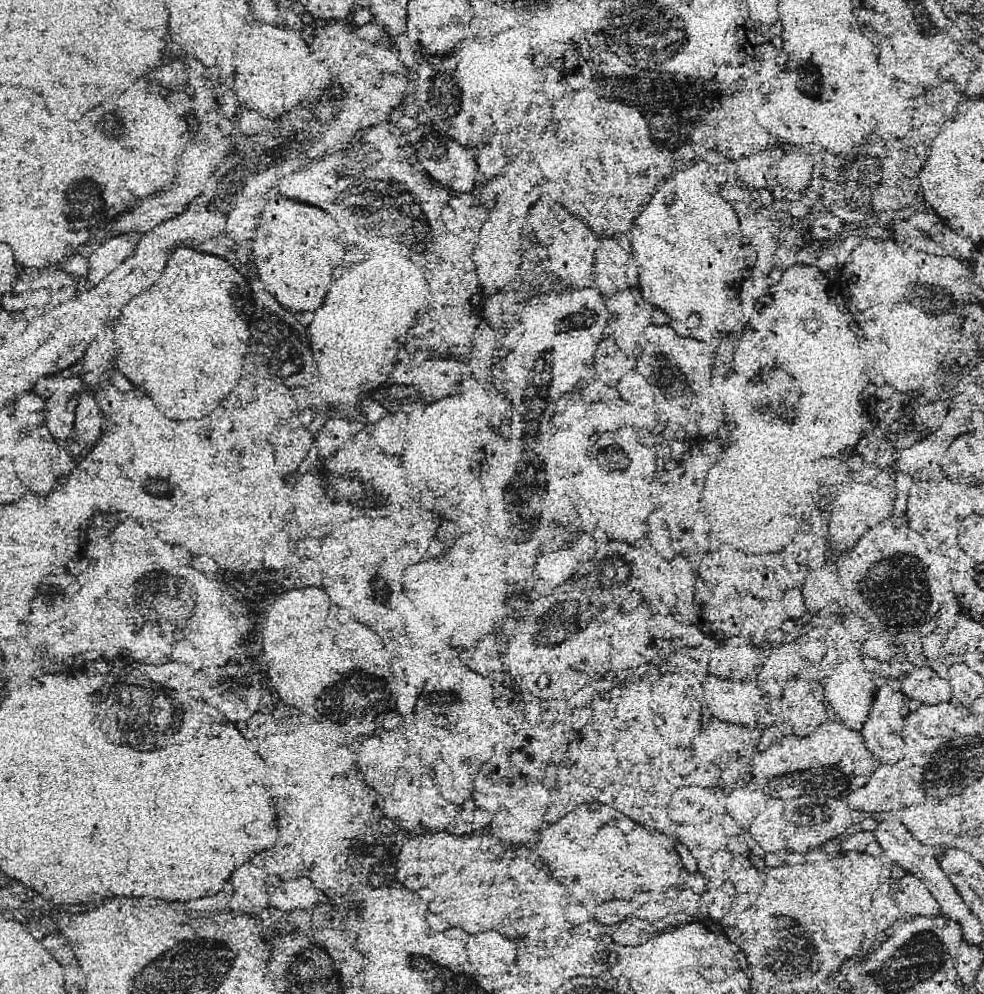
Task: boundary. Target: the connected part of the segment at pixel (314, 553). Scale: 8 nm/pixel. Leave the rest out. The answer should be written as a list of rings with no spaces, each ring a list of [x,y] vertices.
[[[309,538],[299,542],[299,558],[301,560],[315,560],[319,558],[319,542],[313,542]]]

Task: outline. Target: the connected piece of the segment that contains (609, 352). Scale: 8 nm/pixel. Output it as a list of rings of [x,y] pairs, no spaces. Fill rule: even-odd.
[[[601,340],[599,350],[595,354],[595,360],[593,360],[595,378],[601,384],[615,386],[631,370],[633,370],[631,358],[621,354],[621,350],[615,346],[613,340]]]

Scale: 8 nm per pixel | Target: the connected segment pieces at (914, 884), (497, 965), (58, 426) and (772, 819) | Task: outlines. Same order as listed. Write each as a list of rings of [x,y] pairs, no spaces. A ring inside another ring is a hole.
[[[905,874],[891,890],[895,906],[907,916],[937,916],[939,906],[919,878]]]
[[[481,932],[467,938],[467,956],[469,966],[475,974],[485,978],[497,978],[507,974],[517,961],[517,944],[515,939],[507,940],[493,932]]]
[[[80,375],[62,377],[57,390],[45,400],[43,420],[53,438],[65,440],[73,432],[73,422],[75,422],[73,412],[79,402],[78,394],[82,385]]]
[[[769,798],[767,806],[759,812],[759,816],[749,826],[749,836],[761,846],[765,852],[779,852],[783,848],[783,816],[781,816],[783,800]]]

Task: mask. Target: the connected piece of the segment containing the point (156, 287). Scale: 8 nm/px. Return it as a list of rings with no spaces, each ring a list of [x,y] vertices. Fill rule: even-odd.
[[[177,248],[165,264],[161,278],[145,292],[135,296],[123,310],[113,330],[113,362],[119,364],[123,376],[133,388],[147,394],[165,418],[195,420],[211,414],[239,384],[243,356],[247,348],[247,322],[239,316],[231,302],[233,290],[251,290],[251,282],[243,278],[227,260],[209,252]]]

